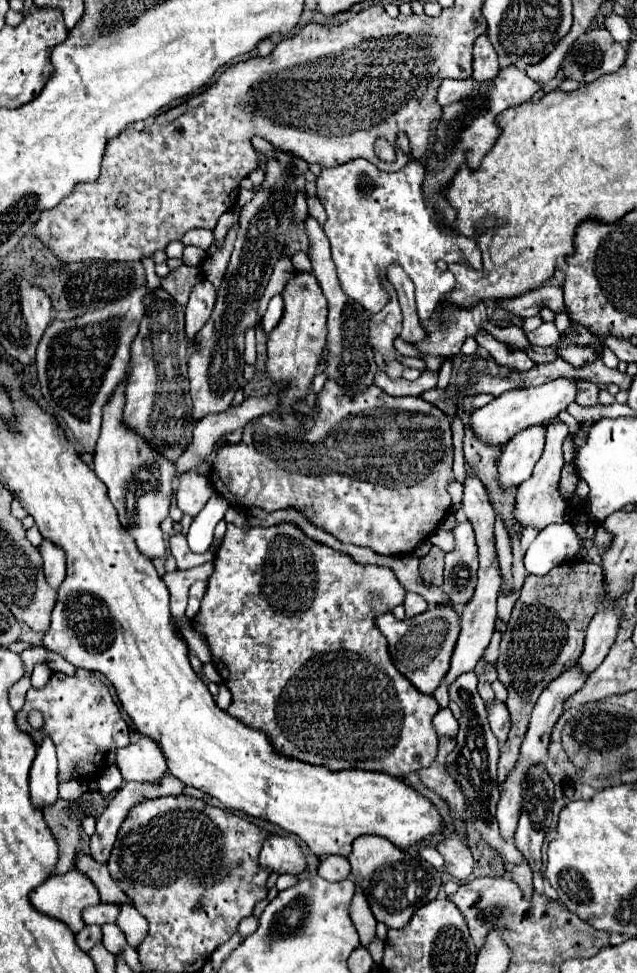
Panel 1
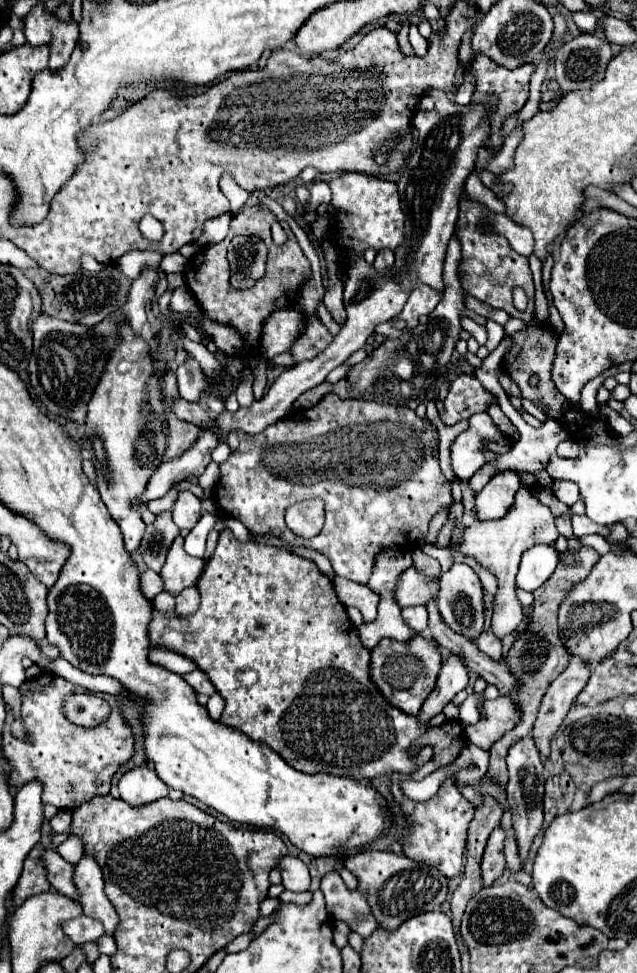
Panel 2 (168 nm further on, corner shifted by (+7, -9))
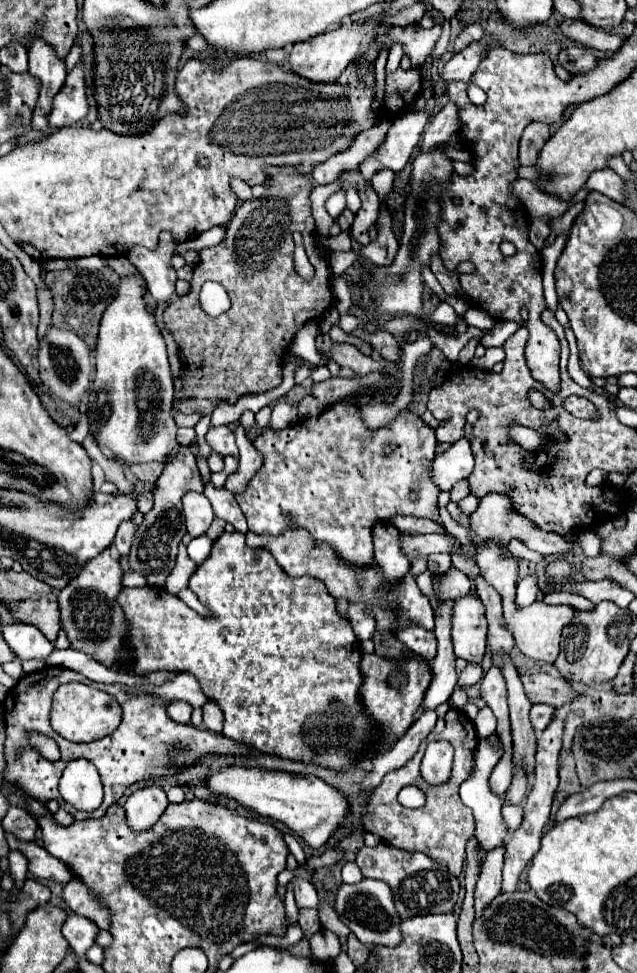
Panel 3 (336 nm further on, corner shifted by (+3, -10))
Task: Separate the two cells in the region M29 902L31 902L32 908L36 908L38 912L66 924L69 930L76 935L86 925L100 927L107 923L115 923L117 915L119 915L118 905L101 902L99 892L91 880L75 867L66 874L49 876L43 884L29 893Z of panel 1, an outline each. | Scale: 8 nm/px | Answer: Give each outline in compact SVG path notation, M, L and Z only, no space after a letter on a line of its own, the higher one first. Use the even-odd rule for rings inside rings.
M74 867L66 874L49 876L43 884L29 893L29 902L31 902L32 908L63 922L69 927L69 930L72 930L73 934L77 935L86 926L83 923L81 912L89 906L100 904L101 899L91 880Z
M100 902L100 904L85 908L81 914L85 925L100 927L107 923L115 923L119 910L115 903Z

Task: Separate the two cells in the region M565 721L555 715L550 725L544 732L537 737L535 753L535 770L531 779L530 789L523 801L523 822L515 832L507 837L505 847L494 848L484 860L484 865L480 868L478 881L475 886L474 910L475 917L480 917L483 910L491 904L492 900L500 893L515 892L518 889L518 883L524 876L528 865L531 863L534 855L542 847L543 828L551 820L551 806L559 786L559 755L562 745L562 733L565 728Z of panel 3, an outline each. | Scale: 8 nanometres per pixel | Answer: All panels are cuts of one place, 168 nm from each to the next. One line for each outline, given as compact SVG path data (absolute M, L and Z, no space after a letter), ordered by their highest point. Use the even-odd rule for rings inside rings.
M555 715L550 725L545 728L544 732L537 737L535 753L535 770L531 779L530 789L523 801L523 822L515 832L510 833L505 843L505 854L502 869L501 893L515 892L518 889L518 883L524 876L528 865L531 863L534 855L542 847L541 839L543 838L543 828L551 820L551 806L559 786L559 755L562 745L562 733L565 728L565 721Z
M505 847L494 848L488 852L484 865L480 868L474 894L476 918L480 917L483 910L501 893L504 854Z

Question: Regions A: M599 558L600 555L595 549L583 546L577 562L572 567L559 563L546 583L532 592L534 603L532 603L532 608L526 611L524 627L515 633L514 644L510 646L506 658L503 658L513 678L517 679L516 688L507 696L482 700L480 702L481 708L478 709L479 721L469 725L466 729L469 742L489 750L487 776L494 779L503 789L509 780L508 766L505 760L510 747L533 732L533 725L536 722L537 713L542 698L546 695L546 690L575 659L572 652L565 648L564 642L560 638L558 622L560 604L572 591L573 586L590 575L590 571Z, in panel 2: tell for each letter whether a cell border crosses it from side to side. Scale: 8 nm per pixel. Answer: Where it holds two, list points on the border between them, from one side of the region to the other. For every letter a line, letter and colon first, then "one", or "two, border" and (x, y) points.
A: two, border (508, 695), (508, 698), (519, 711), (519, 721), (498, 739), (489, 750)

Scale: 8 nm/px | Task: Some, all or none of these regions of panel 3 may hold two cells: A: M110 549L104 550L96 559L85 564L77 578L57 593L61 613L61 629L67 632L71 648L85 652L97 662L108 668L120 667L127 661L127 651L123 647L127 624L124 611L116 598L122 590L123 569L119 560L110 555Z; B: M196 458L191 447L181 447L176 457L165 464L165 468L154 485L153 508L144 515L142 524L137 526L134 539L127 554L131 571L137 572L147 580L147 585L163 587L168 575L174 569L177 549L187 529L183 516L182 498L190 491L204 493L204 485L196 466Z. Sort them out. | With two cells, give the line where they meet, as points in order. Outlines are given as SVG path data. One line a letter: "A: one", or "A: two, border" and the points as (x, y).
A: one
B: one

